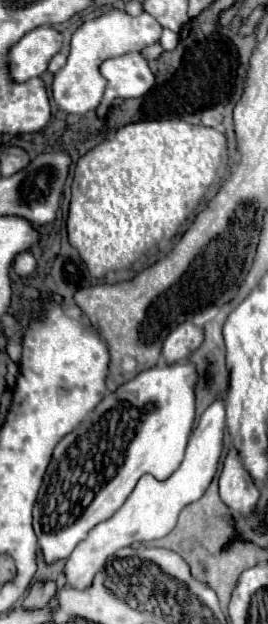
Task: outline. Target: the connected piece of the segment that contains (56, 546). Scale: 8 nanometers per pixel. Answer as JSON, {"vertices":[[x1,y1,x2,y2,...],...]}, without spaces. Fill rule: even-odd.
{"vertices":[[189,362,149,368,115,392,109,392,95,410,55,446,53,460,39,490,39,512,33,512,33,530,47,564,65,560,73,548,87,538,93,526,109,520,125,504,143,474,167,480,179,468,195,420,195,394,191,392,191,384,195,384,195,368,191,368]]}

